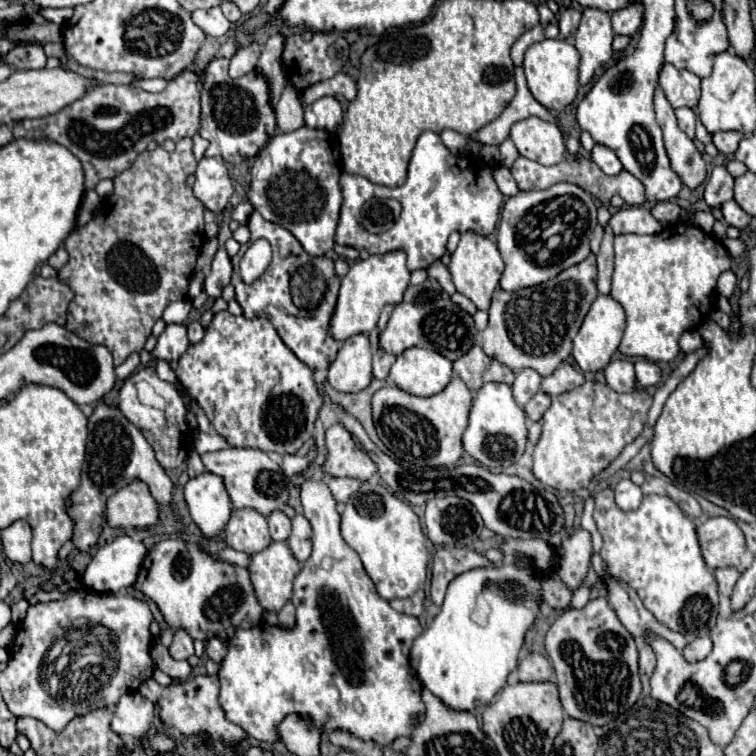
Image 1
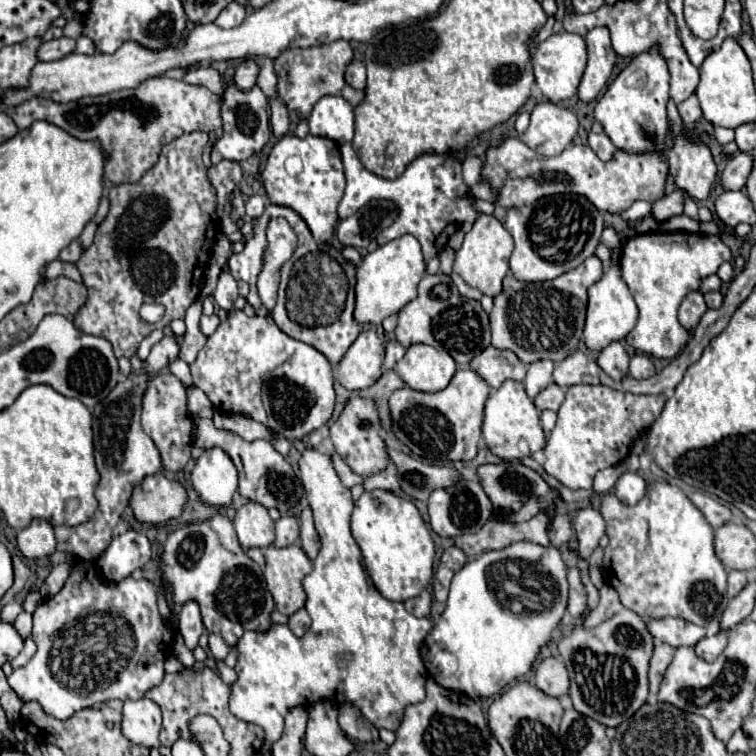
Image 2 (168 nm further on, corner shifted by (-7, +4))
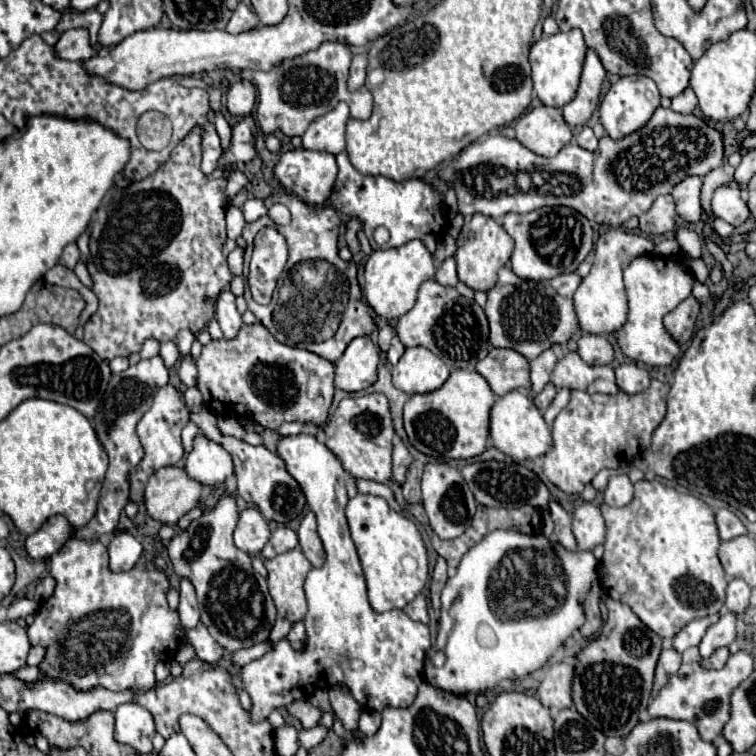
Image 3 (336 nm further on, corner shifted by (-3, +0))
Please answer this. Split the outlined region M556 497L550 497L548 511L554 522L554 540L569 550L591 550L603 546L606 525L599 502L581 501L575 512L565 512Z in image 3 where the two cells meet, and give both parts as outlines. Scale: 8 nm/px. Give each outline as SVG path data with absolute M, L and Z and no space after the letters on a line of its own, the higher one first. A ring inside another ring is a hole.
M550 497L548 502L548 511L554 522L554 540L569 550L578 549L575 535L572 532L572 515L571 512L565 512L561 506L561 502L556 497Z
M579 502L581 506L571 510L572 532L578 550L594 551L603 546L606 540L606 525L599 502Z

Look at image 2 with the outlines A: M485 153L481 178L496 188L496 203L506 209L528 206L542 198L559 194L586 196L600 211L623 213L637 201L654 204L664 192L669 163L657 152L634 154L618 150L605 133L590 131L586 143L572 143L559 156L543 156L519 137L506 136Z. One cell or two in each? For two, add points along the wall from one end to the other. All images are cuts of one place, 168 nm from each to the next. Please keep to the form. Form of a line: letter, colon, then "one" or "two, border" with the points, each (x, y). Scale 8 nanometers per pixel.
A: two, border (587, 142), (587, 145), (594, 153), (603, 160), (609, 159), (617, 149)

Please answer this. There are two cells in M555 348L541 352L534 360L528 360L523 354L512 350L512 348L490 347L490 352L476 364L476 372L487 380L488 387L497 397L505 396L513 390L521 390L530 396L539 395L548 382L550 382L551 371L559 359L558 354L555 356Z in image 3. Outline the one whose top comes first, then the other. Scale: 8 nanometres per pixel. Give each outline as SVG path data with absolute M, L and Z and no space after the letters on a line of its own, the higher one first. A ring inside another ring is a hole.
M490 347L490 352L476 364L476 372L487 380L497 397L513 390L531 393L530 361L512 348Z
M555 348L541 352L537 358L530 360L530 380L532 396L539 395L548 382L550 382L551 371L559 359L558 354L555 356Z

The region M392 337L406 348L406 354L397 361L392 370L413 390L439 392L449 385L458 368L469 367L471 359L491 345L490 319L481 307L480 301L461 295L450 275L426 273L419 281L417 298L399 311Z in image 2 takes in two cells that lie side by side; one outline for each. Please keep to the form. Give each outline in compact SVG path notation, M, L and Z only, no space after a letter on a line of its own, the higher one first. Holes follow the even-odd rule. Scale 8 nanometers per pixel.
M426 273L419 281L417 298L399 311L392 337L406 349L412 344L428 344L444 350L459 368L465 368L472 358L491 345L490 319L480 301L461 295L450 275Z
M412 344L392 370L409 388L432 393L445 389L458 368L446 351L428 344Z

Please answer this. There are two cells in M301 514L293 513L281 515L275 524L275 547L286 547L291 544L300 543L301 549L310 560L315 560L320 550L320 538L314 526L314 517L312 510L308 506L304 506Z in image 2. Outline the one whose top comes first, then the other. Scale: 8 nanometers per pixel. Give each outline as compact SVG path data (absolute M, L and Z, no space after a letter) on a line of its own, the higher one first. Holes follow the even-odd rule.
M304 506L301 514L298 512L298 522L300 523L300 545L301 549L305 551L305 554L310 560L315 560L320 550L320 538L317 534L317 530L314 526L314 517L312 510L308 506Z
M293 513L281 515L275 524L275 547L286 547L291 544L296 544L300 541L300 523L298 522L297 514Z

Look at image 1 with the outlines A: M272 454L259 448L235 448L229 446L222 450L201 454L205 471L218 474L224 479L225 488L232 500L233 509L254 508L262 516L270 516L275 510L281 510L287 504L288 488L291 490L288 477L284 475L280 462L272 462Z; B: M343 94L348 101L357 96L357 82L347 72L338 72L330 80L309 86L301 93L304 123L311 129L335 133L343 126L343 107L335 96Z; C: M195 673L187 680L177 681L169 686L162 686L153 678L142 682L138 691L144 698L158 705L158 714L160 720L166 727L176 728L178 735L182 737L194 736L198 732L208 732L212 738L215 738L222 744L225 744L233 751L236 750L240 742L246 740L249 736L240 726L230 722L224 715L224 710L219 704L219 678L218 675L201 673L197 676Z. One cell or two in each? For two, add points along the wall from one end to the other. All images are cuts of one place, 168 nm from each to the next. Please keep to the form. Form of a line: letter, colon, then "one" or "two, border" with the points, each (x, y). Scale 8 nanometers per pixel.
A: one
B: two, border (334, 97), (332, 95), (322, 95), (309, 104), (304, 105)
C: one

